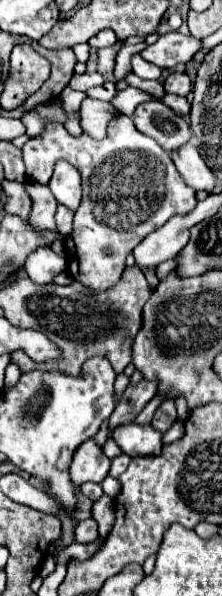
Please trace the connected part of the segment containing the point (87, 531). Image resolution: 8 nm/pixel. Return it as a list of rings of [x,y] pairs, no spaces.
[[[83,520],[83,522],[77,522],[75,526],[75,542],[79,544],[89,544],[89,542],[95,542],[99,538],[97,534],[97,522],[95,520]]]

